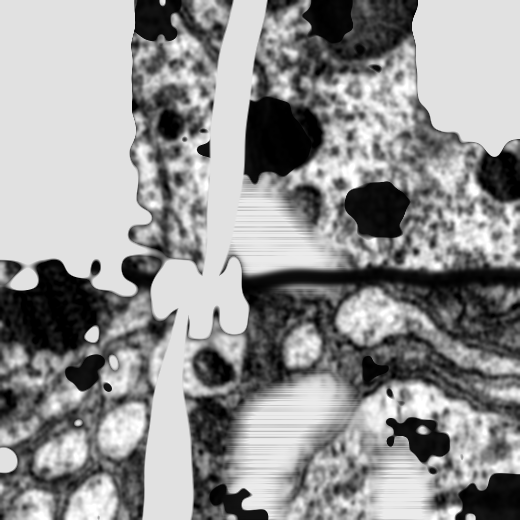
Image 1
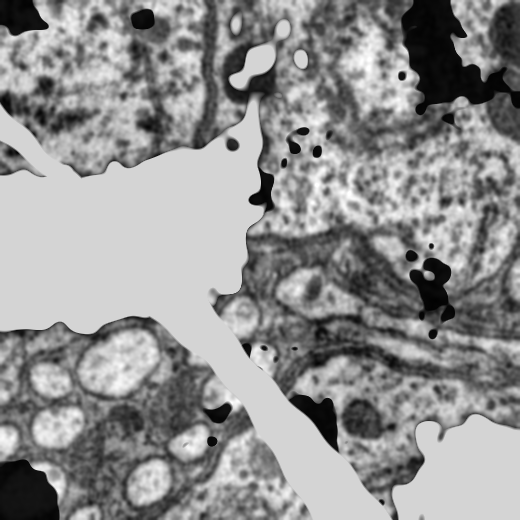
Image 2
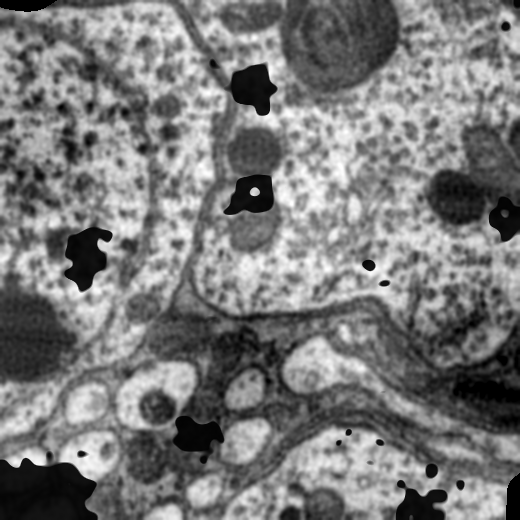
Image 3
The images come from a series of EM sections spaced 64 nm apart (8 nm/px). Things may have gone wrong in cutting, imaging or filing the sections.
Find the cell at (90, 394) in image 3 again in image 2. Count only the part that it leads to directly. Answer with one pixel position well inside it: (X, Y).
(51, 381)

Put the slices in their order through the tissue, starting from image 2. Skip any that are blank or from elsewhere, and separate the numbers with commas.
2, 1, 3

